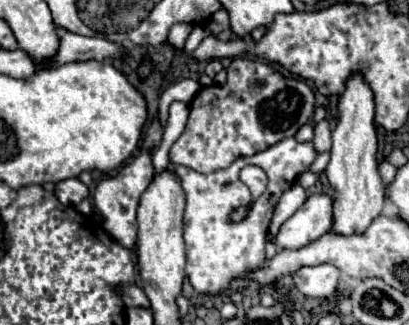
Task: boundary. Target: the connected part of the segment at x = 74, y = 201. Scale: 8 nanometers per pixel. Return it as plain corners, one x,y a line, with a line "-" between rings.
64,179
64,181
56,183
54,193
60,199
60,203
64,203
64,205
78,205
82,199
86,199
90,195
88,187
80,179

